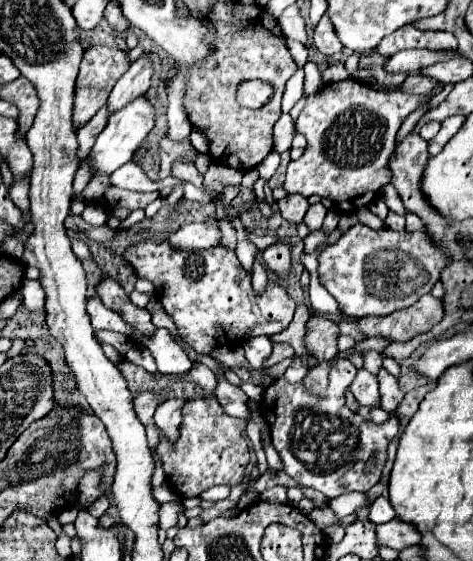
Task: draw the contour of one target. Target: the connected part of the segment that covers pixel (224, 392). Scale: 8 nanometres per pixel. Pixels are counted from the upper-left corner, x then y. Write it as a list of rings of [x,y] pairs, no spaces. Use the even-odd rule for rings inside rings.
[[[221,376],[217,378],[219,386],[215,388],[215,398],[219,400],[219,404],[223,406],[223,410],[231,416],[239,416],[243,420],[249,418],[249,410],[247,410],[247,394],[237,388],[235,384],[229,384],[227,380],[223,380]]]

